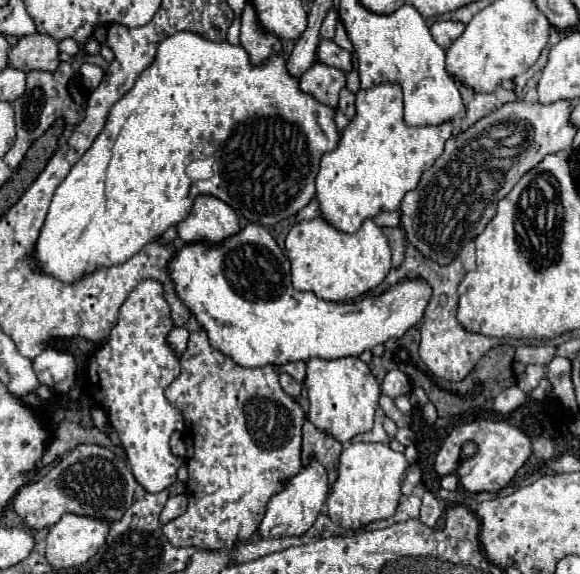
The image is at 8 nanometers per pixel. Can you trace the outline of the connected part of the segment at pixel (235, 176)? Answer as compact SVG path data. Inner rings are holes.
M190 31L174 33L160 43L154 63L140 73L134 87L110 109L102 133L58 185L36 243L40 269L64 283L72 283L96 267L128 261L168 227L186 219L194 203L190 193L194 183L186 175L186 167L194 159L214 155L232 135L236 135L236 153L220 153L222 163L214 177L204 181L204 193L226 201L250 223L264 227L296 215L316 193L314 181L322 155L338 147L340 131L334 123L334 113L334 107L304 93L300 79L286 73L286 57L282 53L268 57L262 65L252 65L240 45L210 41ZM200 139L212 141L212 153L200 151Z

